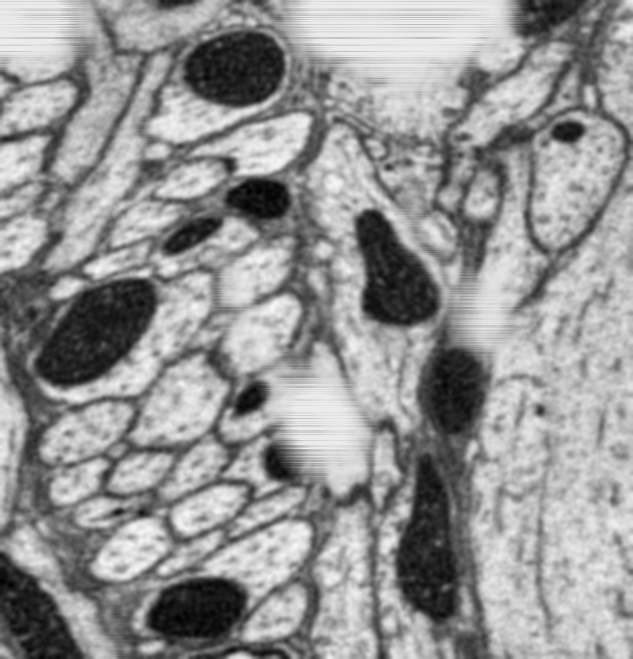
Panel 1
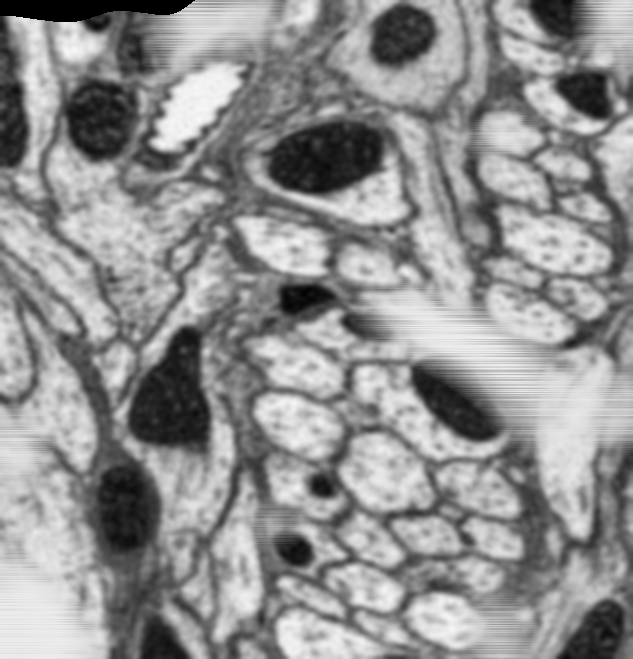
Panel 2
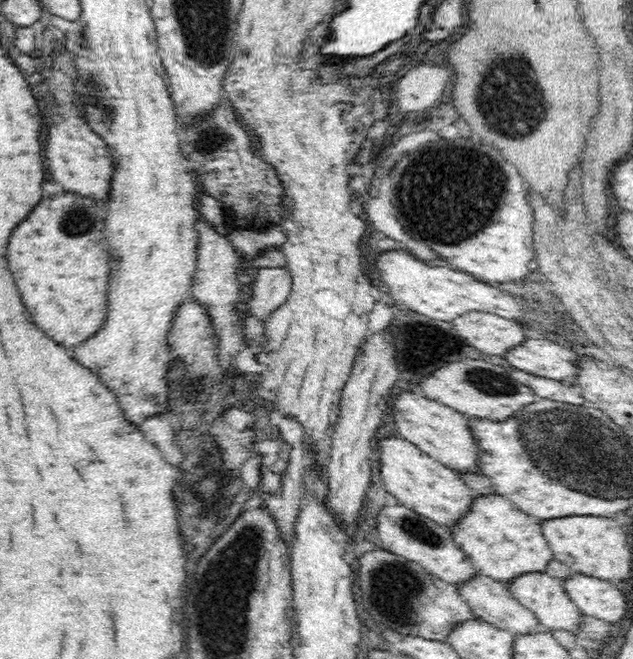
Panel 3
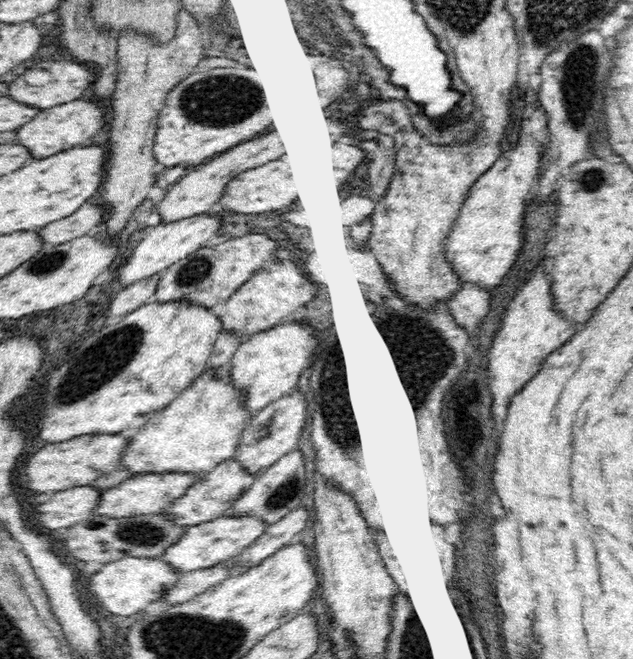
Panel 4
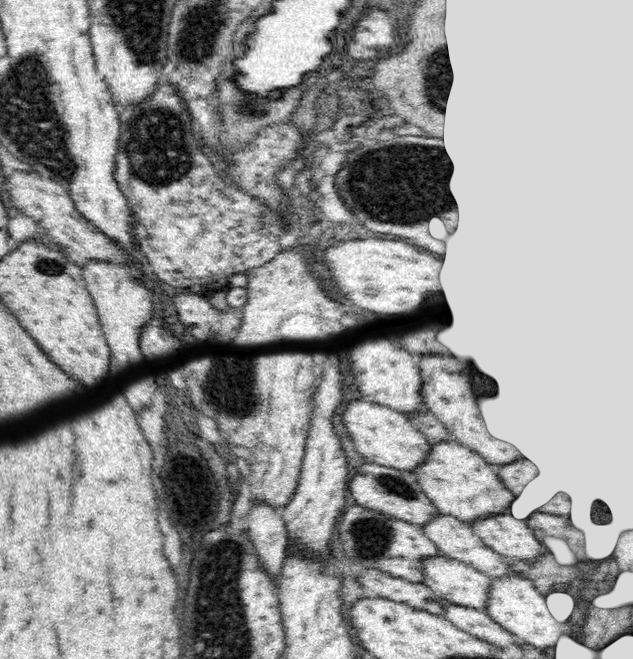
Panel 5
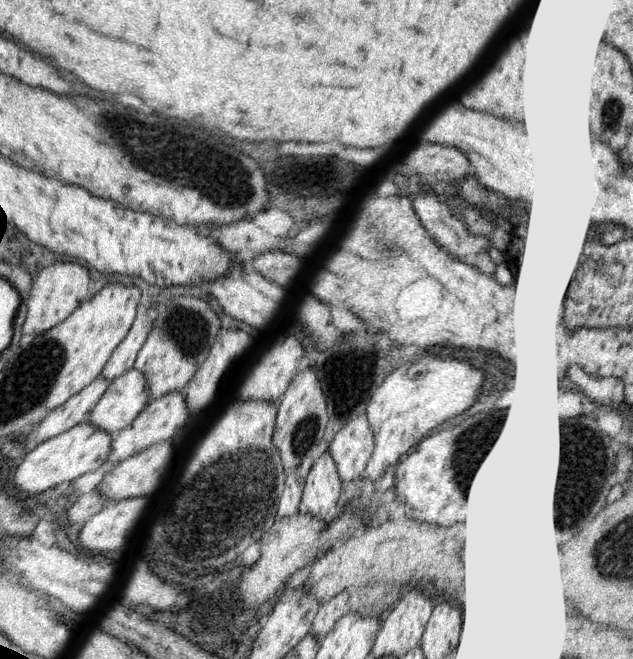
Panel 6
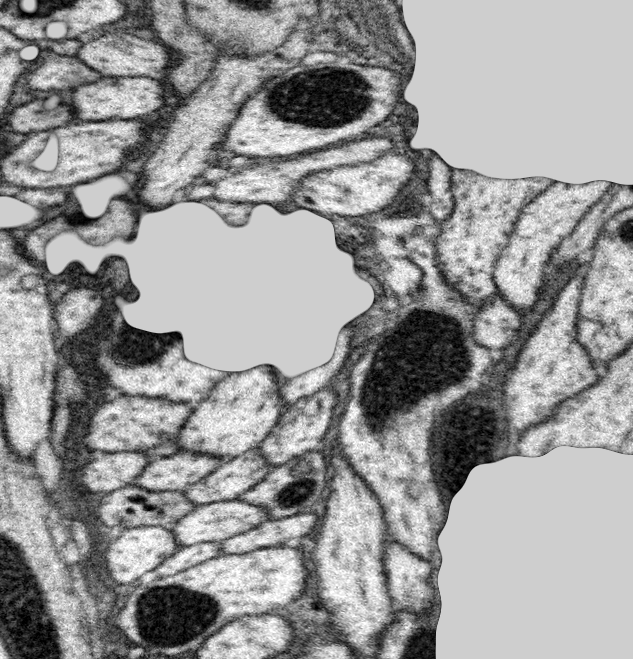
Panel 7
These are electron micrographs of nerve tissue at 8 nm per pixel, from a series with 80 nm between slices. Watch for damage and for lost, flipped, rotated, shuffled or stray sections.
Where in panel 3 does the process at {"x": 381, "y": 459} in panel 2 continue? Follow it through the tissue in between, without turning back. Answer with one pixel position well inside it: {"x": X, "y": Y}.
{"x": 507, "y": 546}

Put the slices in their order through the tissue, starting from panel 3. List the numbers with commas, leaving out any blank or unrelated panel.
3, 6, 5, 1, 2, 7, 4

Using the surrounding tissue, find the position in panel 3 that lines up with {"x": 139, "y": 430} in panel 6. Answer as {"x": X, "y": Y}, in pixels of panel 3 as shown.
{"x": 494, "y": 608}

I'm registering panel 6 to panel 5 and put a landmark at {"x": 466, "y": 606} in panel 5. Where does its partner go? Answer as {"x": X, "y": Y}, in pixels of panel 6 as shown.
{"x": 107, "y": 396}

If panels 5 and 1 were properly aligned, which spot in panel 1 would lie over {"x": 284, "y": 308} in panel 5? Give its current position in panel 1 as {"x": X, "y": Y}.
{"x": 343, "y": 164}

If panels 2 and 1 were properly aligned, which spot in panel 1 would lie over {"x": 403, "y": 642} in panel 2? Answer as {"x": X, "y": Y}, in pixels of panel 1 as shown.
{"x": 187, "y": 559}

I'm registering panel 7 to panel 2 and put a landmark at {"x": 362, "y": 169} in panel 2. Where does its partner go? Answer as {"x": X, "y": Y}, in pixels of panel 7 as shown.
{"x": 271, "y": 115}

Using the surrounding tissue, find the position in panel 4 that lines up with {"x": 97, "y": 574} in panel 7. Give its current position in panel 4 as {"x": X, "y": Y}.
{"x": 78, "y": 611}

